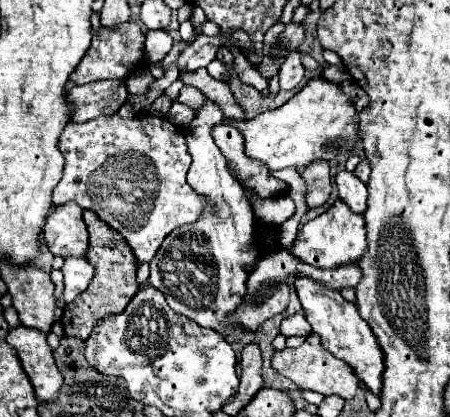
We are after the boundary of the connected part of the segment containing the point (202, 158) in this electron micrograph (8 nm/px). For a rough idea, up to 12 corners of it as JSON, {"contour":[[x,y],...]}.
{"contour":[[208,101],[186,127],[190,185],[216,213],[174,229],[150,285],[230,341],[230,315],[258,261],[256,219],[210,131]]}

